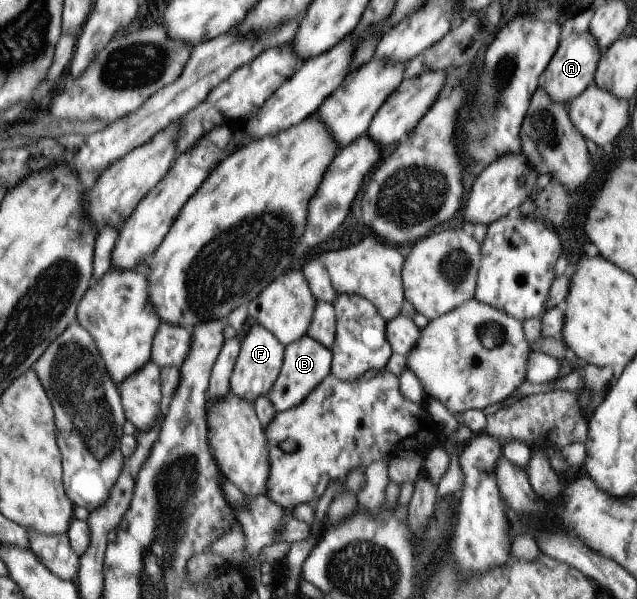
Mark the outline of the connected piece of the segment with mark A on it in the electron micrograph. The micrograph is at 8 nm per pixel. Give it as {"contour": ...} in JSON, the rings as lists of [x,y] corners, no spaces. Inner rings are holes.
{"contour":[[[588,30],[582,32],[572,31],[562,36],[558,41],[552,58],[540,78],[540,86],[548,93],[548,96],[562,104],[568,104],[571,98],[580,94],[588,85],[592,84],[594,71],[602,51],[596,44],[593,34]]]}

